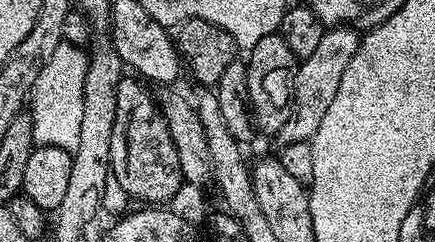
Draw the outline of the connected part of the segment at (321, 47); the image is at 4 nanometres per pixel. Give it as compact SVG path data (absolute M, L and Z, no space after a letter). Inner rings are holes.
M347 25L325 28L314 55L303 58L297 64L292 114L278 134L281 146L299 141L311 142L322 123L322 115L326 115L326 107L330 107L334 94L338 91L338 83L342 83L342 75L350 64L350 59L354 59L354 51L358 51L360 39L361 34Z

